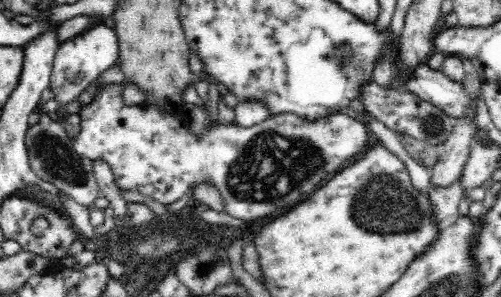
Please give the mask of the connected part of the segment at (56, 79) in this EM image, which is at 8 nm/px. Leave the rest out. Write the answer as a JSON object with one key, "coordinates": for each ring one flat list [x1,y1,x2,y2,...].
{"coordinates":[[104,21,87,32,60,43,53,60,49,90,54,91,56,100,60,103,72,102,89,84,94,84,104,70,118,63,118,60,116,32,110,23]]}

